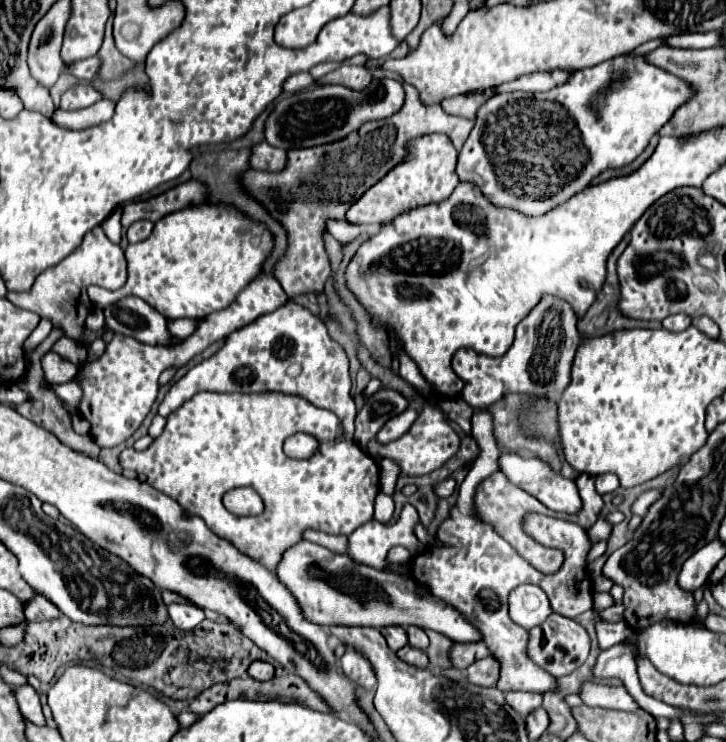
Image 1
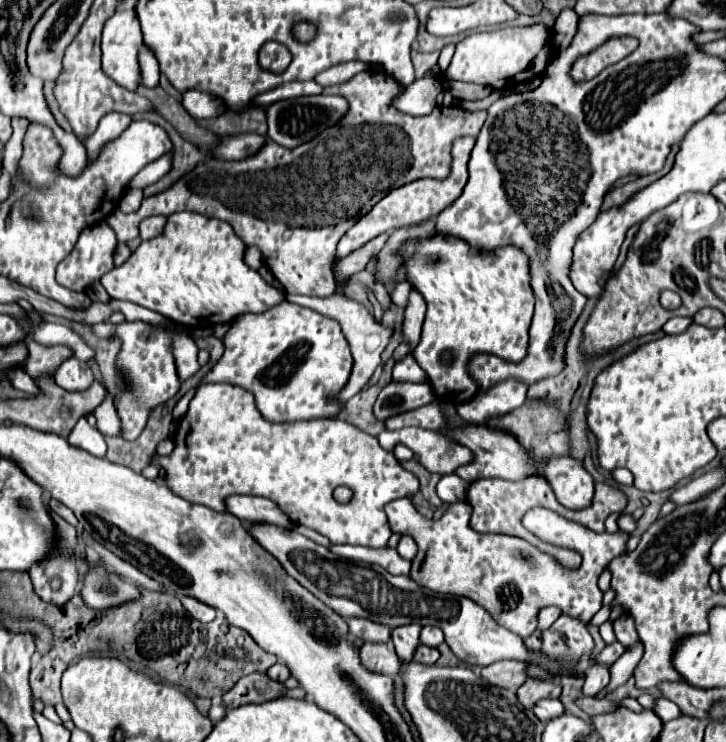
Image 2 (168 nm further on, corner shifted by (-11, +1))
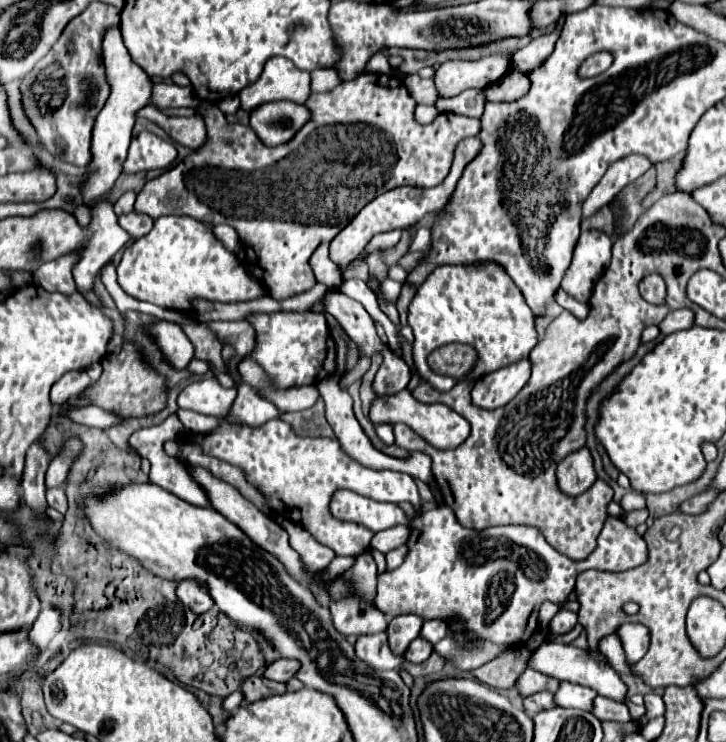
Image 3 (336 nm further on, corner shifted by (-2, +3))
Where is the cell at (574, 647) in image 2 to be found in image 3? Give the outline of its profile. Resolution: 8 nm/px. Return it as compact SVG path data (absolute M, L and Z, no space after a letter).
M560 611L556 613L556 617L550 621L550 633L552 635L562 635L568 633L574 625L578 623L578 615L574 611Z

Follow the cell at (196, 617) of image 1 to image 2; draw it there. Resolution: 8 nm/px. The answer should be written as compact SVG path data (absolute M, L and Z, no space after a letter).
M181 597L181 603L187 609L187 613L193 619L199 619L201 623L211 623L215 619L215 609L197 601L197 599L193 599L193 597Z

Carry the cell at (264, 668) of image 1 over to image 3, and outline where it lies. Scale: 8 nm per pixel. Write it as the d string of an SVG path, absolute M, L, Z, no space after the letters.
M276 659L276 661L272 661L272 663L266 667L264 675L266 675L268 679L272 679L272 681L288 683L288 681L298 673L298 669L300 669L300 665L298 665L298 661L294 661L294 659Z

